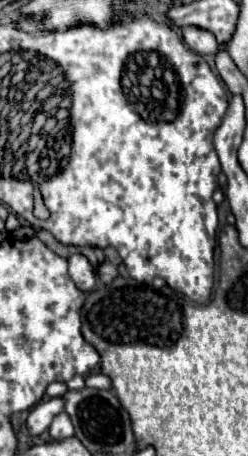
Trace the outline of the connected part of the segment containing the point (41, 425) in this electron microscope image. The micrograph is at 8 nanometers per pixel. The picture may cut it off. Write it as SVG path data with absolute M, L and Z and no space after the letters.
M51 398L51 400L39 402L39 404L29 412L29 418L27 418L27 422L25 422L29 436L39 436L39 434L43 434L43 432L49 428L53 416L59 414L59 412L63 412L63 400L61 400L61 398Z

